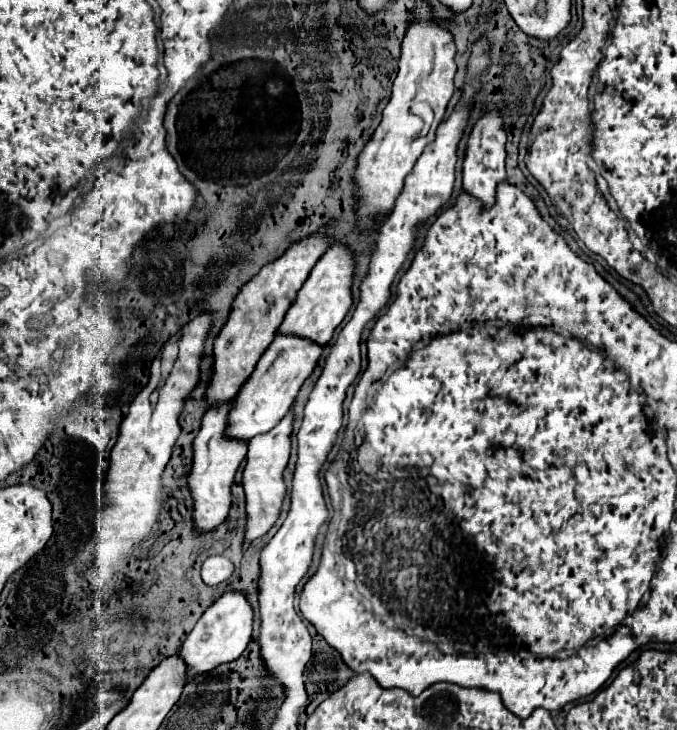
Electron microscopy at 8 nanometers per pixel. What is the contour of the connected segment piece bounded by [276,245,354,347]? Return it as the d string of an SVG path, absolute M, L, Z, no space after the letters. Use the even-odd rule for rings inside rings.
M342 245L330 247L320 257L320 261L312 267L312 273L308 275L306 283L302 285L294 303L290 305L288 313L284 315L284 321L278 327L276 335L296 335L296 337L304 337L304 339L324 347L332 339L334 329L346 317L348 309L352 307L352 295L350 295L352 275L354 275L352 253Z

